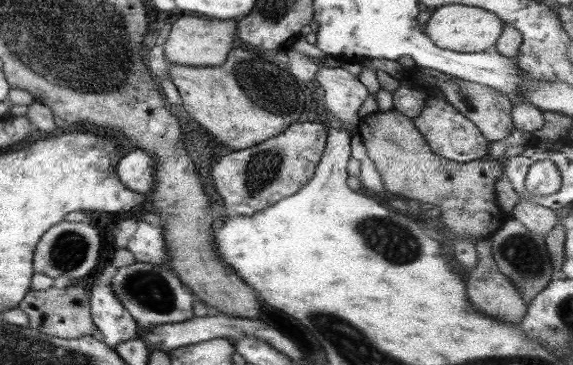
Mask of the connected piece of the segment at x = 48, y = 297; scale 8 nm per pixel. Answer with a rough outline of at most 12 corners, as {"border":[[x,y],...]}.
{"border":[[79,286],[29,290],[28,326],[79,339],[96,327]]}

